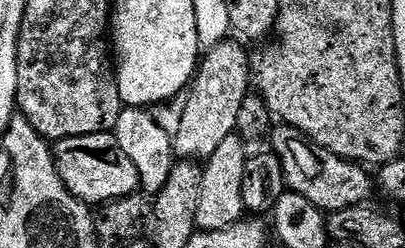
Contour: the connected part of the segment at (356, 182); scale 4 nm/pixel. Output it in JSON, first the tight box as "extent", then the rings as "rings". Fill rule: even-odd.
{"extent":[273,128,361,212],"rings":[[[277,128],[273,134],[273,150],[281,161],[281,174],[285,177],[288,189],[305,198],[315,209],[322,212],[336,212],[354,205],[361,190],[361,174],[356,165],[342,162],[332,156],[318,156],[308,141],[295,136],[288,128]],[[314,154],[314,155],[313,155]],[[321,157],[321,158],[316,158]]]}

